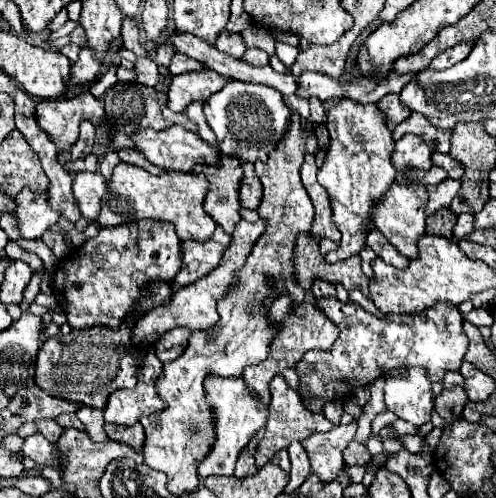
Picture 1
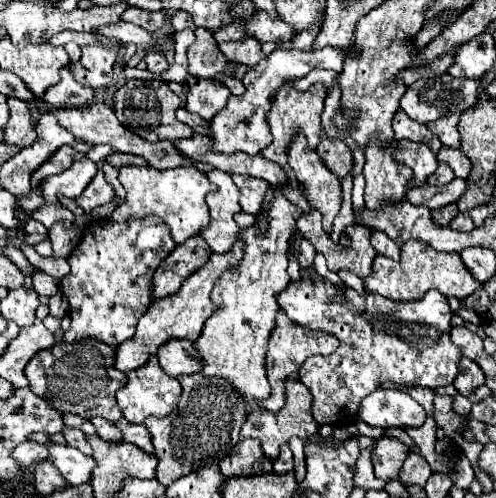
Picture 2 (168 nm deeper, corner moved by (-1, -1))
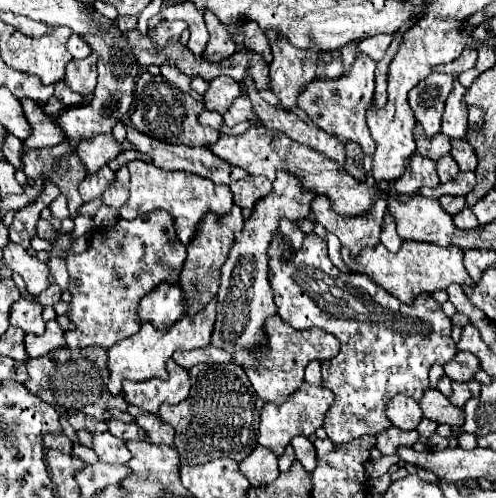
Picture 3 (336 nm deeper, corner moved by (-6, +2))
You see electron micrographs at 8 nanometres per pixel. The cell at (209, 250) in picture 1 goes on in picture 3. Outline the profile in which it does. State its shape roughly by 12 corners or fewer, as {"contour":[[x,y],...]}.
{"contour":[[162,283],[140,301],[140,323],[170,329],[182,319],[180,285]]}

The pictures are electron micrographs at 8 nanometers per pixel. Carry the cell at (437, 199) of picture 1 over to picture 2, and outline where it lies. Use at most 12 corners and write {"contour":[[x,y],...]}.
{"contour":[[453,178],[445,186],[415,186],[407,200],[437,210],[457,202],[465,180]]}

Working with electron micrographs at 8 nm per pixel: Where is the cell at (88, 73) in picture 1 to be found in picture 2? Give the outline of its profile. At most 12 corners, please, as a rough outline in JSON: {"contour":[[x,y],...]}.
{"contour":[[69,68],[43,100],[53,106],[87,106],[95,90],[75,80]]}

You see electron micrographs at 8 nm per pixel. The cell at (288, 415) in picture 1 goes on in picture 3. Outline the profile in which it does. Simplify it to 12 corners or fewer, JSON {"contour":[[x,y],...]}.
{"contour":[[304,383],[266,403],[258,443],[274,455],[322,427],[334,395]]}

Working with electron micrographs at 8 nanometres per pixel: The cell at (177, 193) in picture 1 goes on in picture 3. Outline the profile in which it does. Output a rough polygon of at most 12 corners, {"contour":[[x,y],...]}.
{"contour":[[130,161],[124,219],[166,209],[184,245],[232,191],[184,171]]}

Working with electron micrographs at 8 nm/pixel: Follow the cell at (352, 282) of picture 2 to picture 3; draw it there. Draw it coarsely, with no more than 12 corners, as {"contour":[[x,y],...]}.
{"contour":[[328,233],[328,253],[332,263],[340,269],[348,269],[340,259],[340,245],[334,233]]}

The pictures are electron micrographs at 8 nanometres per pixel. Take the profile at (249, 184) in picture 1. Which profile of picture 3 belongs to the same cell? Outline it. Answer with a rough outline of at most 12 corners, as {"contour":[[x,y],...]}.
{"contour":[[248,175],[230,185],[238,207],[254,209],[270,193],[266,177]]}

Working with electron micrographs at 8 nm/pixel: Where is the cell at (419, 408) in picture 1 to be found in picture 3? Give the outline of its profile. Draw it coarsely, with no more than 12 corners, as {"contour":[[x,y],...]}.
{"contour":[[396,395],[386,415],[398,429],[416,429],[422,421],[418,401]]}

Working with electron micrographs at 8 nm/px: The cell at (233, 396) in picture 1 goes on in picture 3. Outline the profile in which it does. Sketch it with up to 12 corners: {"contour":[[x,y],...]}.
{"contour":[[278,171],[236,235],[212,345],[264,343],[276,315],[268,247],[280,219],[310,217],[316,193]]}

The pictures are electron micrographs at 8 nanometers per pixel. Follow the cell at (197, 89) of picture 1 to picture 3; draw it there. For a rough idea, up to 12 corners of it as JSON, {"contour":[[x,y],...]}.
{"contour":[[222,75],[204,93],[206,109],[224,115],[244,95],[240,83]]}

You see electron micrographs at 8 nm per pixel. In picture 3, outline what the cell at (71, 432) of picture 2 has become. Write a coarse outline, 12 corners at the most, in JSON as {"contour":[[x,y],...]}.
{"contour":[[110,433],[94,435],[94,453],[104,463],[128,463],[126,443]]}

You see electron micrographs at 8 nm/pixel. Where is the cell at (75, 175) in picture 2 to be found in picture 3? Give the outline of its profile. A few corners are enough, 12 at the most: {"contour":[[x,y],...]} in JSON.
{"contour":[[112,133],[80,141],[88,173],[124,151]]}

